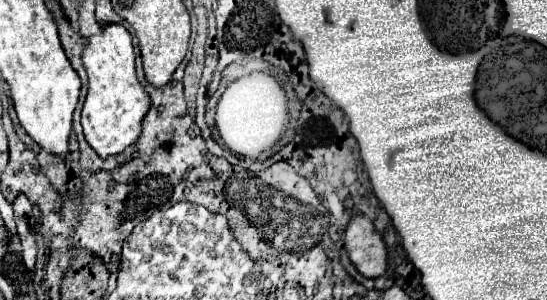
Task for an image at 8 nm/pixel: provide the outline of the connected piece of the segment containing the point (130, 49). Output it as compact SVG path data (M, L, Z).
M108 25L100 35L88 39L82 61L90 79L88 97L82 109L84 137L102 159L120 155L126 147L140 139L142 119L150 109L150 95L136 77L136 55L130 33L122 25Z

